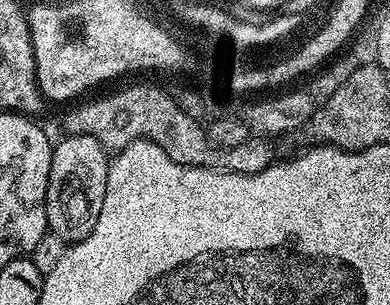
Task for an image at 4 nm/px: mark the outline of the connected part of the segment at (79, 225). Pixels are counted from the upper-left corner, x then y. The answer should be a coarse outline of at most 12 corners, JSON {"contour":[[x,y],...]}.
{"contour":[[68,134],[52,148],[51,233],[80,242],[106,200],[109,151]]}

